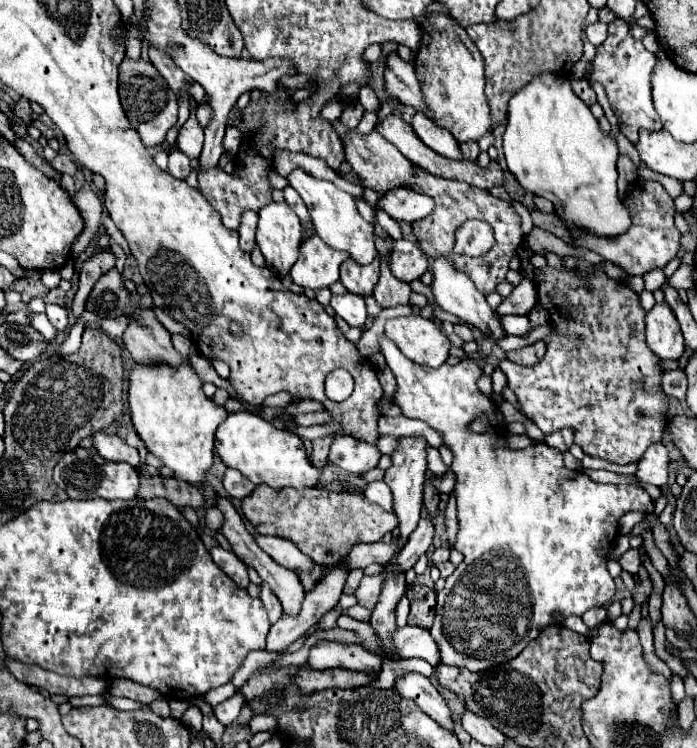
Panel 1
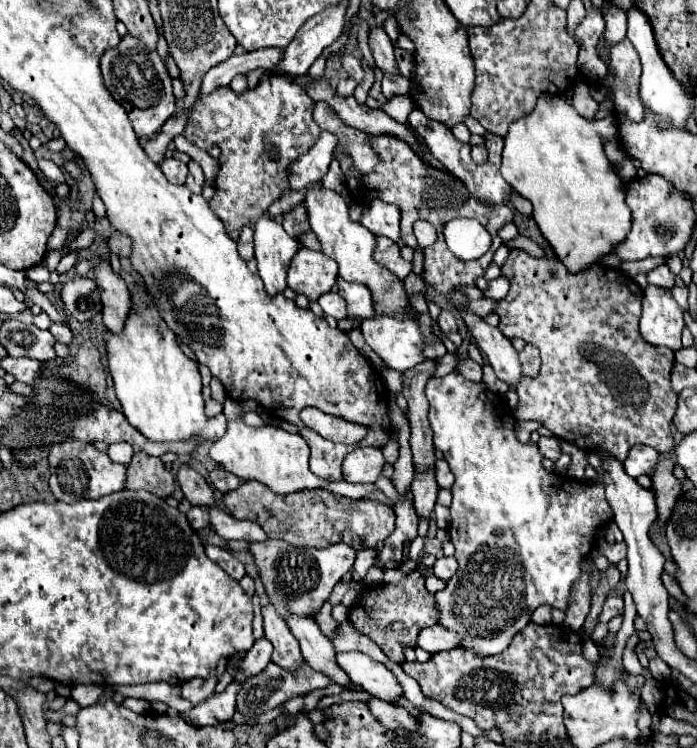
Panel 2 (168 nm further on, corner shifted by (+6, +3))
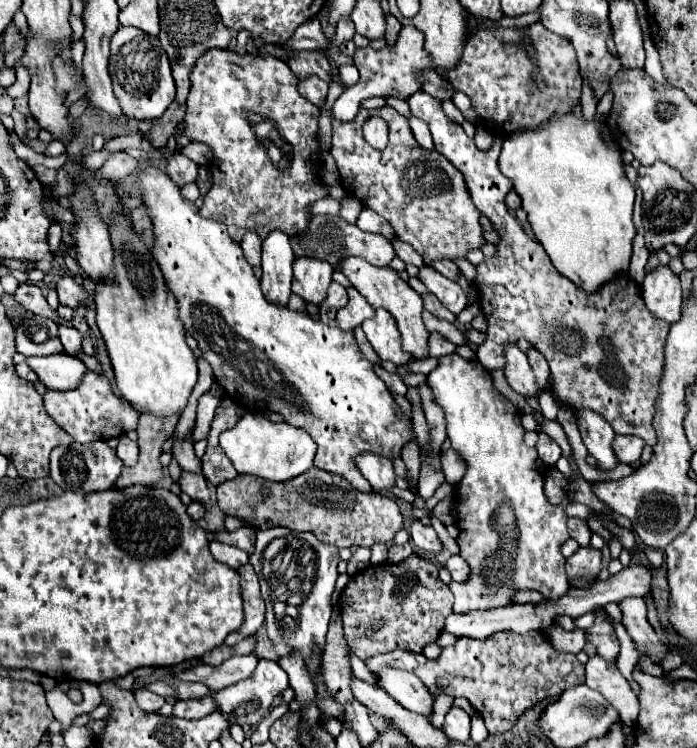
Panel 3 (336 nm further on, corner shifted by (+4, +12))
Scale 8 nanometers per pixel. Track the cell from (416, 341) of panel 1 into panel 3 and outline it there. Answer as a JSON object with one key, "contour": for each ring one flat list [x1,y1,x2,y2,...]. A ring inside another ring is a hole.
{"contour":[[379,308,371,320,363,322,363,332,381,360,391,360,393,364,407,364,411,360,411,354,401,350,401,332,391,312]]}

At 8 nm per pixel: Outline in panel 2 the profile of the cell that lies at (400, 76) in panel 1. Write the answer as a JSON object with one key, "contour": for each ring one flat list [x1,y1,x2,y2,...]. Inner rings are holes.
{"contour":[[375,27,369,31,369,47,373,53,373,59,377,63,377,67,383,73,389,75,397,75,397,67,395,67,395,55,393,55,393,43,389,39,389,35,383,31,383,27]]}

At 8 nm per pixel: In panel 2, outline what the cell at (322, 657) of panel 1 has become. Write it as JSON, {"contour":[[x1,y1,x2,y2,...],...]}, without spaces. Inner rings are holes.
{"contour":[[359,651,337,653,337,663,349,673,355,685,371,693,373,697,389,703,397,703,403,697,403,687,397,677,385,665,373,661,371,657]]}

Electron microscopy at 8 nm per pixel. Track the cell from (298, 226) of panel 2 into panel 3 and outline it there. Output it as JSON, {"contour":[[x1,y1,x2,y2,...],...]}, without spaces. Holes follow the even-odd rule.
{"contour":[[213,48,197,60,191,72,191,92,187,98,185,126,179,130,179,136,203,142,213,150,213,160,209,162,213,186,205,196,201,216,227,224,229,236,235,242,241,242,243,234,251,228,255,228,259,236,267,236,271,228,283,228,289,236,295,236,307,230,311,220,311,204,319,198,329,196,327,186,321,186,317,180,319,108,309,104,309,100,299,94,297,84,299,78,283,60,265,54,239,56,227,48]]}

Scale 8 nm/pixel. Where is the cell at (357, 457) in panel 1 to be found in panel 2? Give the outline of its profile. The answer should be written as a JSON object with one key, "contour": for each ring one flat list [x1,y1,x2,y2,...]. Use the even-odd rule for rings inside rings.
{"contour":[[359,447,343,461,343,475,349,483,375,483,381,477,385,459,377,447]]}

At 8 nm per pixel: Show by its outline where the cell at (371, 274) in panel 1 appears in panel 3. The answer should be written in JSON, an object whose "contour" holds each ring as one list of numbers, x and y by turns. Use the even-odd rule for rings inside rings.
{"contour":[[353,286,347,288,347,294,349,294,349,302,347,302,347,306,343,310,337,312,335,320,337,320,339,328,353,330,355,326,363,324,363,320,375,316,375,310,367,304,367,300]]}

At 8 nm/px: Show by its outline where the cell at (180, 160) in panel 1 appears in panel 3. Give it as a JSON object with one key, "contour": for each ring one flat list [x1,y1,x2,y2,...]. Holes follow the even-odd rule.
{"contour":[[173,152,167,158,167,174,175,184,183,186,191,180,197,180,197,164,183,152]]}

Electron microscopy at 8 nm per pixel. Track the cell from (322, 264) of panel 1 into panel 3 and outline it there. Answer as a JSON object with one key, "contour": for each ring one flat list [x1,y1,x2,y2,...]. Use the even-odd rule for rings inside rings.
{"contour":[[299,256,293,262,293,292,299,294,305,302,321,304,325,300,327,286,333,282,331,274,335,268,331,268,329,262]]}

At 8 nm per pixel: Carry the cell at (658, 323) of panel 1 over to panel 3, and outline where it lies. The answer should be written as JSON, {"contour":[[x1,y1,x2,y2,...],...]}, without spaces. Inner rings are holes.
{"contour":[[655,268,653,272,649,272,641,284,641,296,647,310,655,318,667,324,673,324,681,318,679,276,669,268]]}

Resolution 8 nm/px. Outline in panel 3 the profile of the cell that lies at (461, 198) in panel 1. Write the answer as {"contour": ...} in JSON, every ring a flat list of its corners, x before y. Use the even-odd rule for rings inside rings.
{"contour":[[381,108,381,110,361,110,359,116,353,122,347,124,335,124,333,122,333,142,331,142,331,156,337,162,343,186,347,184,347,190,353,192,353,196,357,196,367,208,379,212,383,218,387,218,391,222,391,226,395,228,395,234,399,240,411,244,423,258,425,264,431,266,437,260,457,260,457,258,467,258,467,254,471,250,481,248,487,240,483,238,483,226,479,224,479,216,481,212,475,208,469,190,465,186,463,174,439,152,427,152,423,150,413,134,411,128,407,124,407,118,401,116,397,110,393,108],[371,116,381,116,387,126,389,126,389,144,385,150,377,150,371,148,367,144,367,140,363,138,363,124,367,118]]}

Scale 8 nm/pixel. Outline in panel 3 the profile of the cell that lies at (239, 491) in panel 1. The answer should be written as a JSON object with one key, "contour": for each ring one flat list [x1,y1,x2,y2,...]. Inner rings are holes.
{"contour":[[207,448,203,460,203,476,213,484,223,484,227,480,233,480,237,476,237,470,233,468,231,460,221,452,221,448]]}

